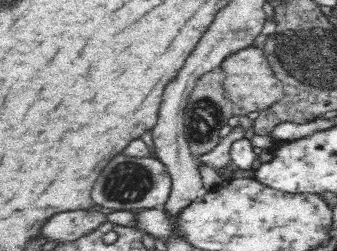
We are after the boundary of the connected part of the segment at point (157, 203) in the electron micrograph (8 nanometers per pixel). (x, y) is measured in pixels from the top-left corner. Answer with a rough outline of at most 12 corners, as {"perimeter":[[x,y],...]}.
{"perimeter":[[118,154],[92,200],[111,210],[160,207],[171,178],[162,161]]}

